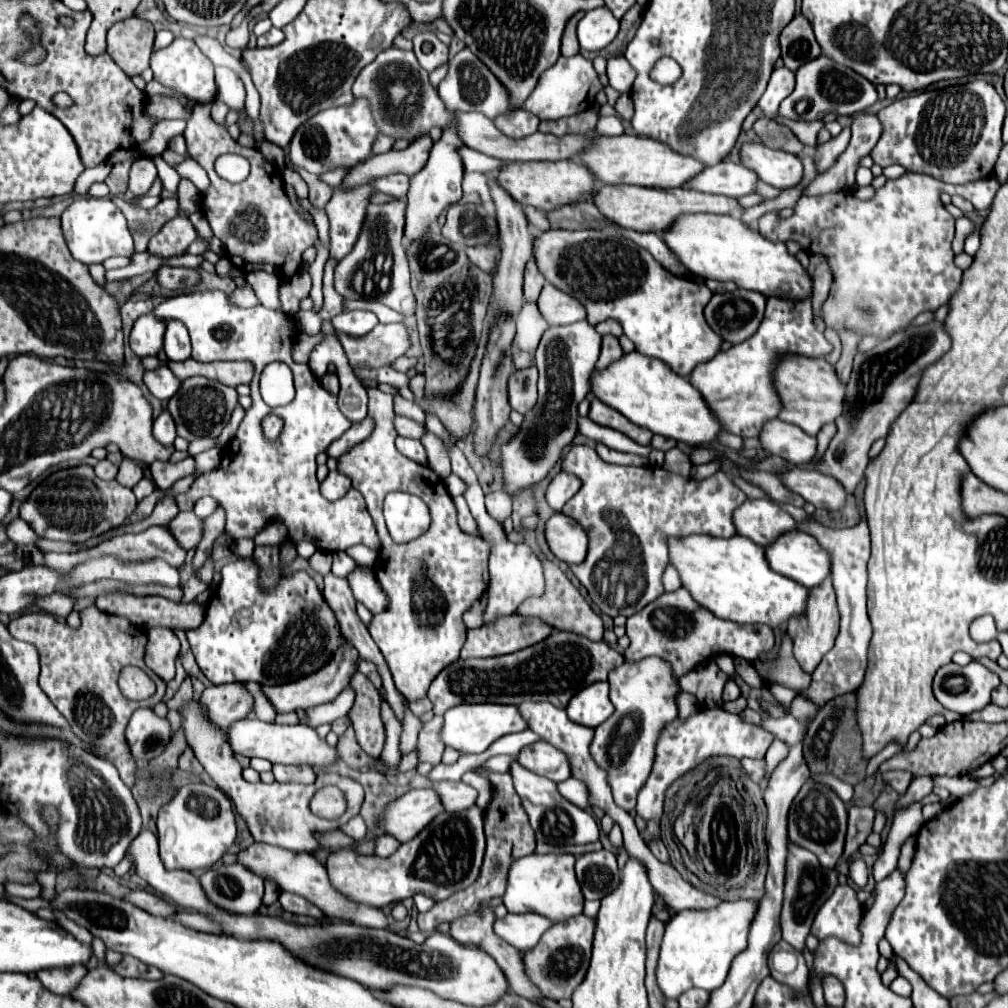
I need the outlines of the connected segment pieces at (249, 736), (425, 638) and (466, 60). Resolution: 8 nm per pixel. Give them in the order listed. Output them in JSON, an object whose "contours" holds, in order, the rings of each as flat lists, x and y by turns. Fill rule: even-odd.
{"contours":[[[240,719,232,727,228,727,228,739,234,753,244,757,262,757,272,763,282,765,310,765,310,767,332,767,340,761,340,753,336,747,330,747,318,733,308,725,276,725,264,723,258,719]],[[368,389,368,397,368,415,376,419,376,431,368,437,368,441,358,443,344,453,338,459,338,469,352,479,352,487,366,499,368,513,374,519,382,543,374,573,388,595,388,607,374,615,370,635,380,651,384,651,394,683,398,683,408,701,414,701,426,697,432,679,460,655,466,639,462,615,488,589,490,543,480,535,460,531,456,523,456,507,444,487,444,481,430,467,404,459,404,455,396,451,392,395,378,389],[392,491,418,495,428,505,432,515,430,529,404,545,394,543,384,529,382,501]],[[462,49,448,61,448,73,438,85,438,95,444,101,446,109,452,113,468,113,468,111,478,111,484,113,488,119,496,119,496,115,502,115,508,109,508,95,500,87,498,79,480,63,472,51]]]}

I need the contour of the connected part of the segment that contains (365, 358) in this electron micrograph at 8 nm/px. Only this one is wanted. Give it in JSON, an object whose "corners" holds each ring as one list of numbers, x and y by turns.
{"corners":[[402,323,376,325,368,335,350,337,340,333,346,357,356,369,378,369,392,365,410,349,410,335]]}

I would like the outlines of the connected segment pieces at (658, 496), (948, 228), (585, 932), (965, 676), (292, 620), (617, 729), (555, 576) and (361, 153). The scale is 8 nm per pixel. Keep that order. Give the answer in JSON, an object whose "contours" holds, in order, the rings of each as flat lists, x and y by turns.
{"contours":[[[572,445,566,457,562,459,562,469,582,479,580,491,564,505,562,513,582,523,590,537,586,561,570,569,578,577,578,581,588,589,588,595,598,605,598,609,610,617,630,617,664,593,662,573,670,563,668,539,684,539,694,533,732,537,736,535,736,527,732,523,734,509,738,509,746,501,746,495,722,471,714,473,712,477,706,477,704,481,692,481,668,473,662,467,610,465,602,461,596,449,588,445]],[[906,173,898,179,886,181,886,185,868,201,860,201,852,193,844,191,800,197,792,217,778,219,778,213,766,215,760,219,760,231,772,241,796,239,806,253,822,253,830,259,834,283,830,299,822,307,826,325,836,331,842,327,860,329,862,333,886,339,896,329,906,327,916,315,942,307,950,299,952,291,956,291,956,285,960,285,962,269,954,265,950,249,954,239,954,217,940,203,942,191,954,193,958,189,924,173]],[[578,915,568,919,566,923,556,923,542,935,540,943,532,951,520,953,524,963,524,973,540,989,544,997,554,1001,570,999,574,989,584,981,590,965,592,931,594,931,594,919]],[[976,661,966,667,948,663,934,677,934,695,946,709,970,715,990,703,990,693,998,685,1000,677]],[[234,559,222,567,222,581,212,591,204,621,198,629,188,631,188,641,196,663,202,673,214,683,236,683,236,681,260,681,260,669,294,669,294,675,306,677,322,669,340,647,346,645,346,639,340,631,338,619,326,599,322,597,316,581,306,571,296,571,292,575,280,575,272,587,260,585,260,567,256,561]],[[656,657,642,659,640,663,622,663,610,671,608,683,614,713,594,729,590,753,594,761,608,771,608,783,616,803,626,811,632,811,636,807,636,795,652,771,656,735,664,723,670,723,678,715,676,693,680,689,676,685,678,681,672,679,672,673,668,671,668,663]],[[542,557,542,567,544,567,544,579,546,579,544,595,526,599,514,611,514,615,520,615,520,617,538,617,544,623,552,625,554,629,570,631,570,633,576,633,576,635,584,635,584,637,588,637,592,641,600,641,602,639,602,633,604,633,602,617,596,611,592,611,592,607,586,603,586,599,580,595,580,591,570,583,570,579,560,571,560,567,556,567,546,557]],[[354,97,350,105,320,111,314,117,310,117,304,125,300,125,288,145,290,161,296,167,302,167,314,175,334,171,338,167,348,169,372,157,372,145,376,137,378,137,378,125,374,121,368,99]]]}

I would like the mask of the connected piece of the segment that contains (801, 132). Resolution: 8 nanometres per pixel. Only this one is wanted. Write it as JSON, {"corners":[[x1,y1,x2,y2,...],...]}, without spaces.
{"corners":[[778,117,778,123,786,125,792,129,792,133,808,147,816,147,816,137,818,137,818,131,824,127,822,121,812,121,812,123,792,123,788,119,780,119]]}

